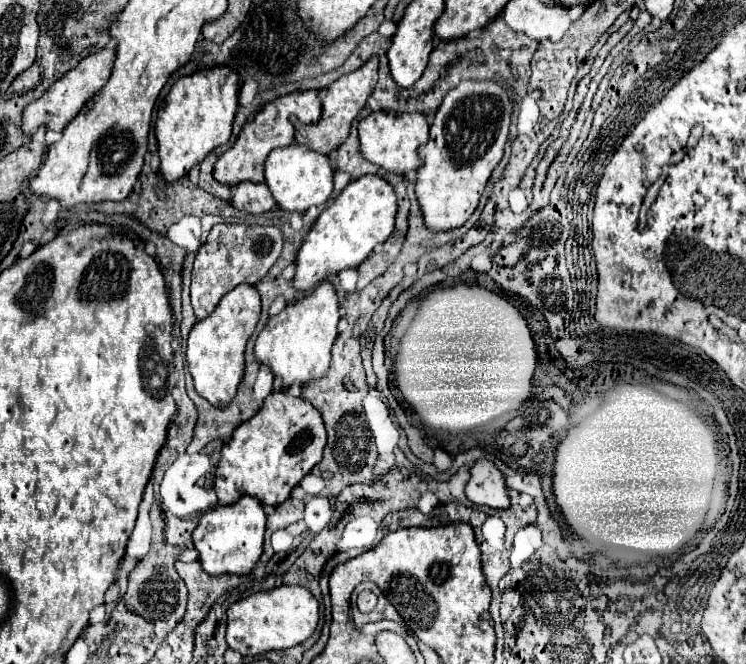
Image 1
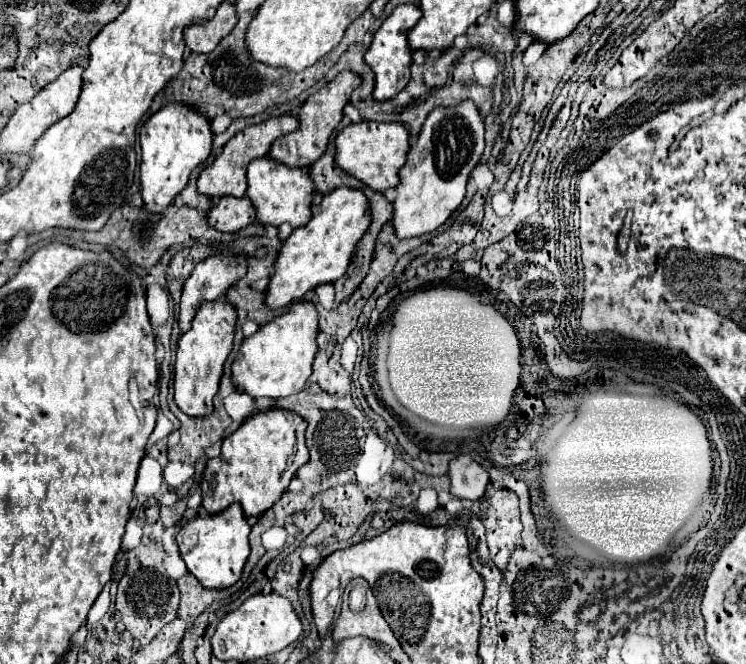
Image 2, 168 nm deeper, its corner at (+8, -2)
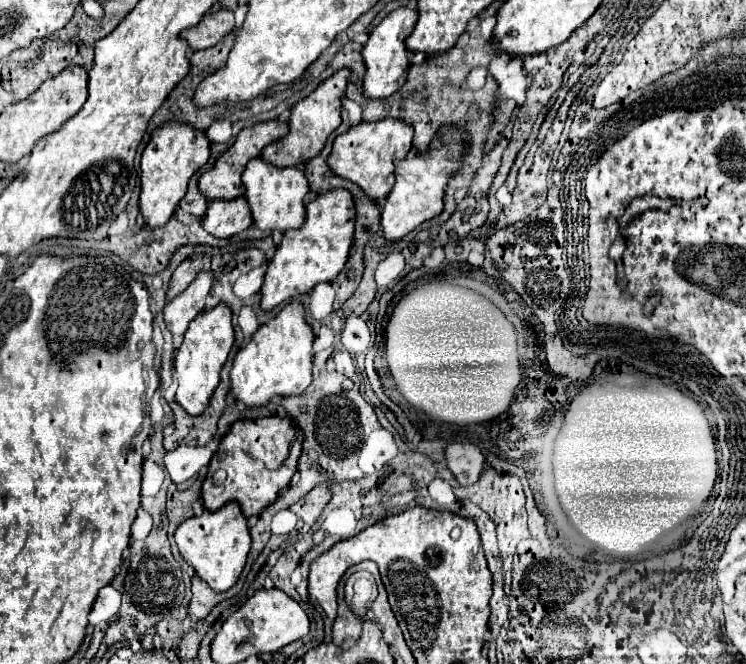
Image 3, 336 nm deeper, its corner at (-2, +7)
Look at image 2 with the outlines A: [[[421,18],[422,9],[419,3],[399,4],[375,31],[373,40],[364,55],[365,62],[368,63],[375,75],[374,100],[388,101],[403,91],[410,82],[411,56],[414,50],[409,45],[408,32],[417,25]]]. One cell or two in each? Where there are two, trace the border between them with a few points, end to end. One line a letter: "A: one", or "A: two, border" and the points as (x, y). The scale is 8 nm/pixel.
A: one

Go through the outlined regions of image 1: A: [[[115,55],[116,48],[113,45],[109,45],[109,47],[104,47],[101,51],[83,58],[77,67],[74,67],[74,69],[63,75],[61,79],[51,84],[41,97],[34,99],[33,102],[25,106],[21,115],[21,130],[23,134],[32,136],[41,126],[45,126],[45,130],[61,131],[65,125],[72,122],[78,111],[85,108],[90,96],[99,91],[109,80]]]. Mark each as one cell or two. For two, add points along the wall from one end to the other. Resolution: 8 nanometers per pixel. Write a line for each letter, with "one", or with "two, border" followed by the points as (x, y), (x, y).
A: one

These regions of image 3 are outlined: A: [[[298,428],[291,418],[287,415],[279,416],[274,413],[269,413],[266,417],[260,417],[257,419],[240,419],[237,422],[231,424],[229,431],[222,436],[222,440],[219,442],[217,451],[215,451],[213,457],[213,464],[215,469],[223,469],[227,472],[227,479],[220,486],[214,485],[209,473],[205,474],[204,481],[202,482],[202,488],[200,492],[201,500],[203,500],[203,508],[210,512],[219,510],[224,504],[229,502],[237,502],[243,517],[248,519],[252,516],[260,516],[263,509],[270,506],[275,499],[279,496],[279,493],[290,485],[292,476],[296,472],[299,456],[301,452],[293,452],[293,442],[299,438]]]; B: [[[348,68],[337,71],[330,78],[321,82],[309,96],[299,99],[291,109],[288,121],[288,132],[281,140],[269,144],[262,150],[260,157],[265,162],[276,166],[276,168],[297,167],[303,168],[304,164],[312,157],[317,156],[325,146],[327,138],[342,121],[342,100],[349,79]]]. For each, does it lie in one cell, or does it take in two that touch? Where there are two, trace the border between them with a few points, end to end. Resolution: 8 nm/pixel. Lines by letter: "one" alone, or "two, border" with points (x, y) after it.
A: one
B: one

